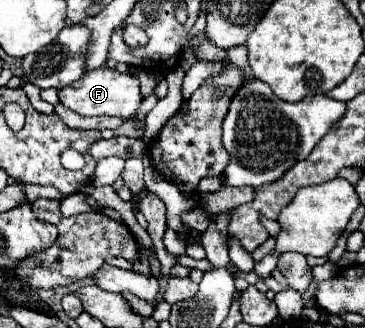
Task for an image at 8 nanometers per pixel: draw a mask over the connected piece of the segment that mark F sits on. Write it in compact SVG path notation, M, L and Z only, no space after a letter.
M100 67L88 71L80 81L74 81L72 85L58 91L60 103L70 107L82 117L94 117L94 115L110 115L110 117L122 117L122 119L134 119L142 95L140 95L140 81L134 75L124 75L110 67Z

